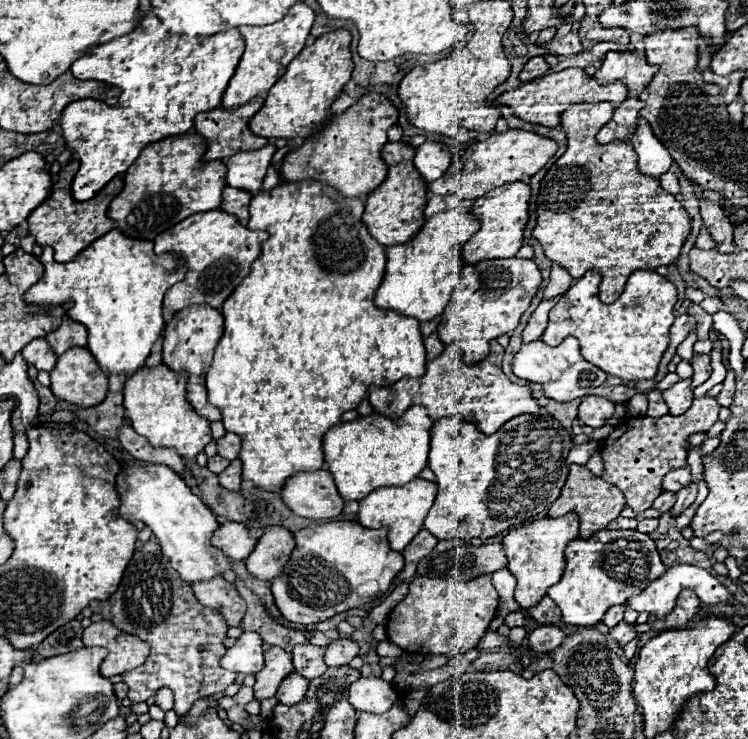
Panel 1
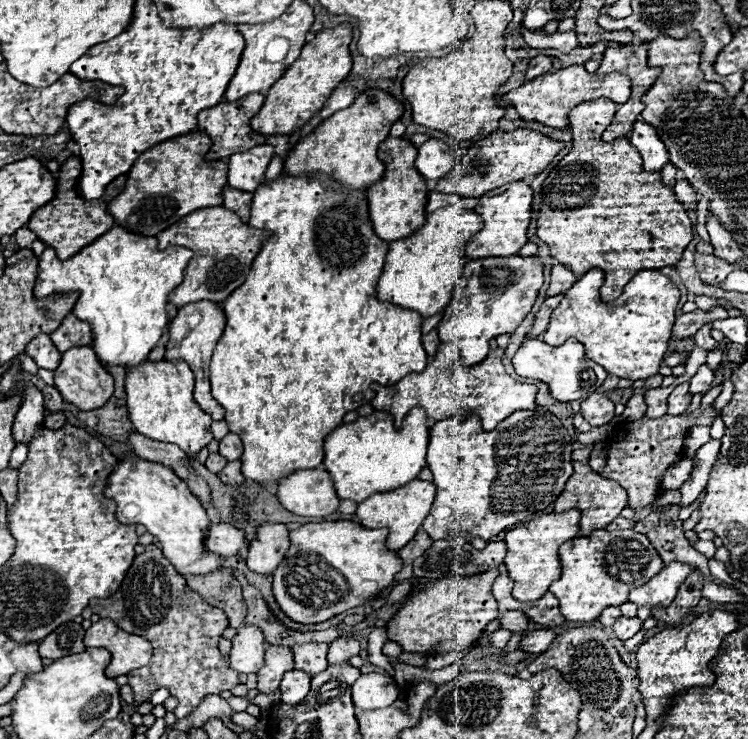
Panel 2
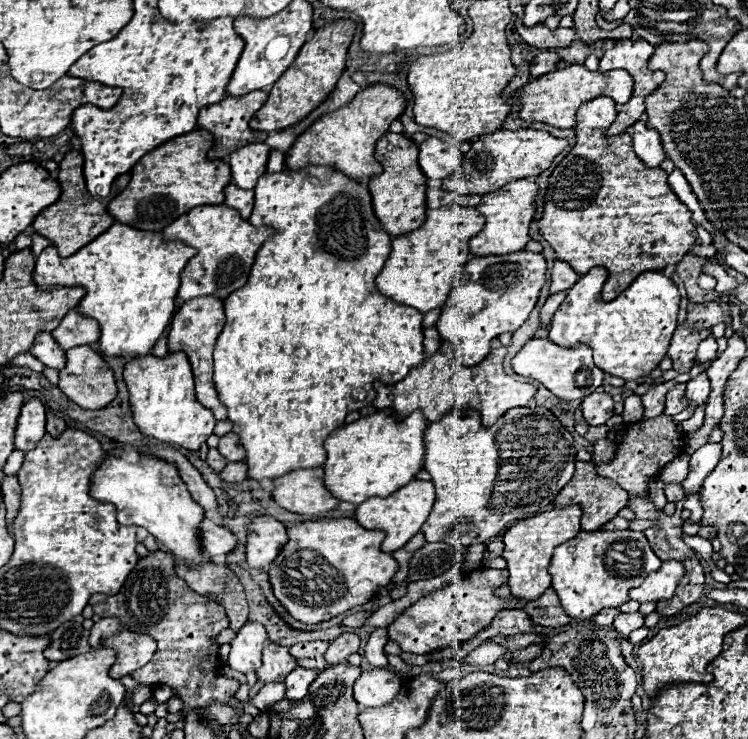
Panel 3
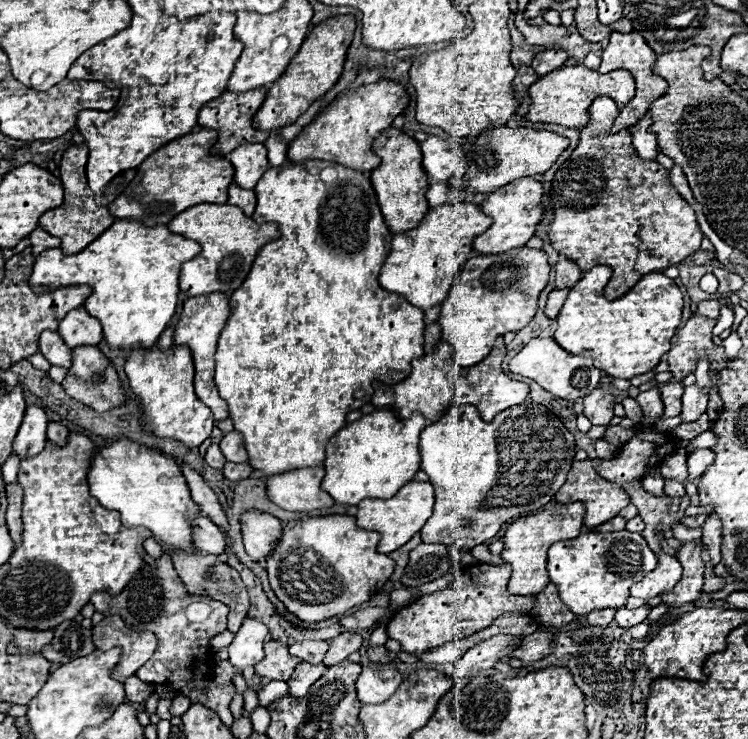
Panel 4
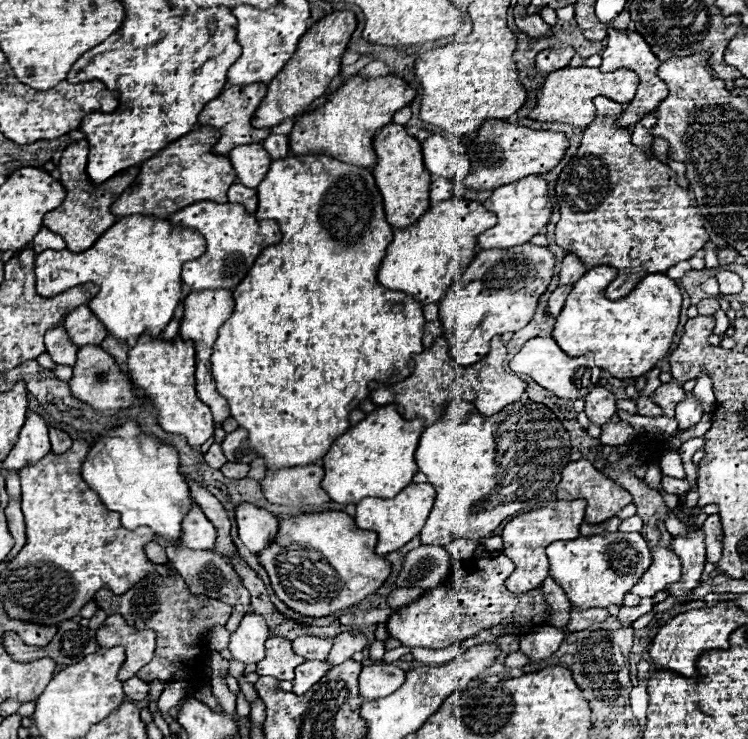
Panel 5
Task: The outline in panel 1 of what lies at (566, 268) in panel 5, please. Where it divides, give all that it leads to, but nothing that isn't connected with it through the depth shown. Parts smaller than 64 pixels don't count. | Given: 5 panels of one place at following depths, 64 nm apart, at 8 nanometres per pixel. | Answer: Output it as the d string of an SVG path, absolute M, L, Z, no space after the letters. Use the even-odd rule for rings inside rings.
M554 266L550 272L550 282L544 290L544 300L566 294L566 290L572 286L572 282L574 282L574 278L568 274L568 270L564 270L562 266Z

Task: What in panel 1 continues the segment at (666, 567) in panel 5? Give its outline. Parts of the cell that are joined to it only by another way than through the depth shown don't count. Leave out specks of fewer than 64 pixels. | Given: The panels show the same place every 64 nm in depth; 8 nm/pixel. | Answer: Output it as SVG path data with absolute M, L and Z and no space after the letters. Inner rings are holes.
M678 564L678 566L670 566L666 570L666 574L662 574L662 578L656 578L654 582L650 582L650 586L646 586L646 590L642 590L638 596L630 598L628 604L638 610L638 612L650 612L650 614L656 614L658 618L666 616L674 604L676 604L676 598L678 594L684 590L684 588L690 588L698 594L698 598L702 602L708 602L708 604L718 604L718 602L726 602L730 600L730 592L726 586L722 586L712 574L708 574L706 570L702 568L696 568L696 566L690 566L690 564Z

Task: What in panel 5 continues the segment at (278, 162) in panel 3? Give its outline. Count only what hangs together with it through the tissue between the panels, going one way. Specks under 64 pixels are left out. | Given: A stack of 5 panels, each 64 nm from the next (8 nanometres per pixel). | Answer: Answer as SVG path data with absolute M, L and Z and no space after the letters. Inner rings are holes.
M270 134L264 142L264 148L268 150L268 154L272 156L272 160L278 158L286 158L290 152L290 144L288 144L288 136L280 136L280 134Z

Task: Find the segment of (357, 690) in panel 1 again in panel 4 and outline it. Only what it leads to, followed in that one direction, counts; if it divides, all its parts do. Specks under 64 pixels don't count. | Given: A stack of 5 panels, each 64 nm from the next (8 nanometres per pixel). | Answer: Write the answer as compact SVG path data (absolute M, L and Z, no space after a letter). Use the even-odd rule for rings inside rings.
M372 664L364 668L356 680L358 698L362 704L380 704L388 700L402 684L402 674L390 664Z

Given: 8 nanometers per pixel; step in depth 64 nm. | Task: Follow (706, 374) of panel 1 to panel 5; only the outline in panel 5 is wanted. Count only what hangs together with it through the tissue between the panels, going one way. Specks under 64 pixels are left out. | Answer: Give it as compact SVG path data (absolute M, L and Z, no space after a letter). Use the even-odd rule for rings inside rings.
M688 392L686 400L682 404L678 404L678 410L676 410L674 418L678 420L676 434L684 432L684 430L688 430L688 428L692 428L692 426L696 426L700 422L700 418L702 418L702 404Z

